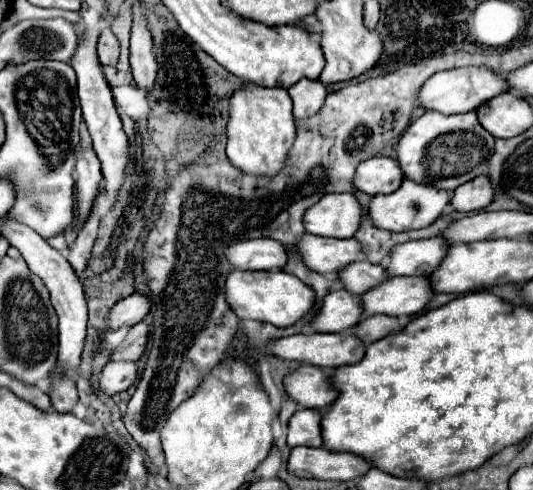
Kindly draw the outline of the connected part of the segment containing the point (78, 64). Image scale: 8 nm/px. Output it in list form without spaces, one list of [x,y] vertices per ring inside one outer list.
[[[87,33],[77,47],[77,55],[73,59],[73,69],[77,73],[77,91],[79,91],[79,99],[81,99],[81,109],[83,109],[83,119],[87,123],[89,135],[93,139],[93,149],[101,161],[101,171],[105,177],[105,193],[109,199],[109,205],[113,207],[117,201],[117,195],[123,187],[123,179],[125,179],[125,167],[129,161],[129,141],[127,135],[123,131],[121,119],[117,115],[111,91],[107,81],[103,79],[103,71],[101,71],[101,63],[97,57],[97,33]]]

